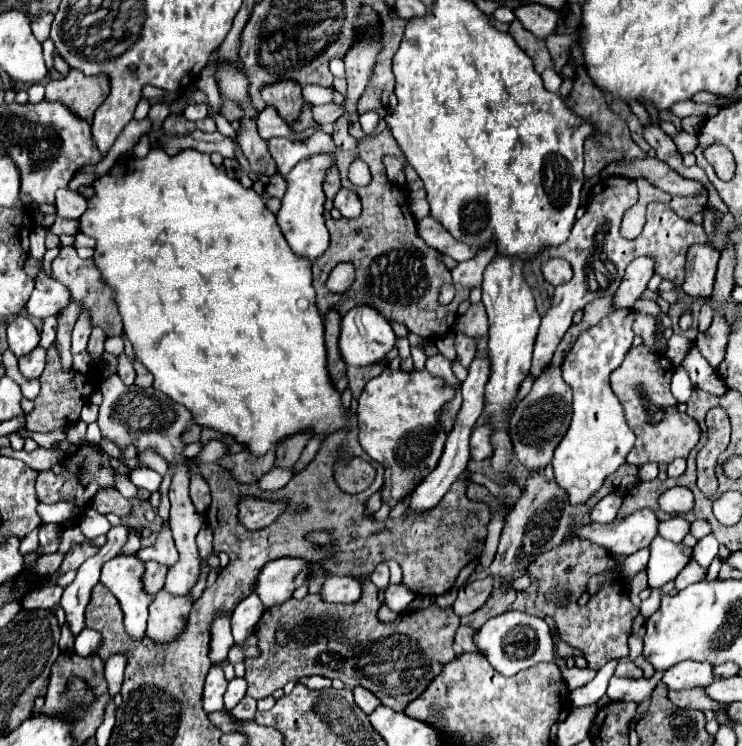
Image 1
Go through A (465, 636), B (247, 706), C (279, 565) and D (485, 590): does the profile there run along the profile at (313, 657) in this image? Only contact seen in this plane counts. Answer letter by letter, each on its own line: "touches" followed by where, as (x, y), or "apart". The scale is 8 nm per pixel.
A: touches (453, 641)
B: touches (251, 697)
C: touches (279, 603)
D: touches (455, 613)

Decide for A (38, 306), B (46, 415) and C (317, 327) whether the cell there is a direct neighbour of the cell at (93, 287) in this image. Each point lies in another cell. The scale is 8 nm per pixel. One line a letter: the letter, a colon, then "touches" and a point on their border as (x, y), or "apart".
A: touches (68, 289)
B: touches (60, 357)
C: touches (113, 295)

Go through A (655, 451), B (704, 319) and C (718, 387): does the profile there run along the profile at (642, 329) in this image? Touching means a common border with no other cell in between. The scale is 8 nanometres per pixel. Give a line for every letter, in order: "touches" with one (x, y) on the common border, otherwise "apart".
A: touches (650, 348)
B: apart
C: apart

